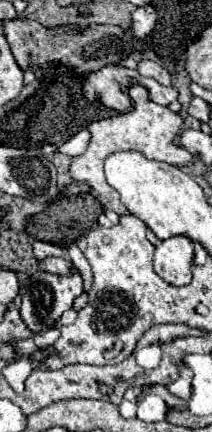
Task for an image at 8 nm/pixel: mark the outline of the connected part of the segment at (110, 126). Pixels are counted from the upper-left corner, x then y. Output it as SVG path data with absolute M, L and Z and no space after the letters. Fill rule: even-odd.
M135 84L128 89L128 94L134 102L132 110L112 116L112 118L104 118L104 120L96 120L88 126L88 130L92 132L92 140L88 150L82 156L72 158L72 166L70 166L70 174L76 182L86 182L92 186L92 194L102 200L108 208L112 208L116 214L126 214L124 204L118 198L118 192L108 186L106 178L104 178L104 160L108 154L118 152L118 150L138 150L144 156L148 156L150 160L162 160L174 166L184 166L192 162L192 156L186 148L182 146L174 146L172 140L176 136L176 132L182 126L182 118L174 112L170 112L166 106L160 106L149 98L148 91L141 85Z

